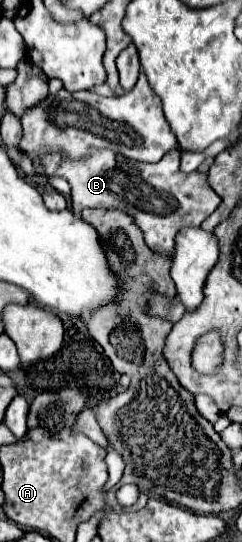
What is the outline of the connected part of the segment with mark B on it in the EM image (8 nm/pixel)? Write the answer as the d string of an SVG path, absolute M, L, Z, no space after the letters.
M89 150L81 160L71 160L61 154L39 154L37 158L45 178L59 176L69 182L75 214L81 214L83 208L123 210L135 218L145 234L147 246L161 256L173 254L173 240L181 228L199 226L221 204L221 198L209 186L205 174L183 174L179 170L177 150L167 152L157 164L129 160L113 150Z

